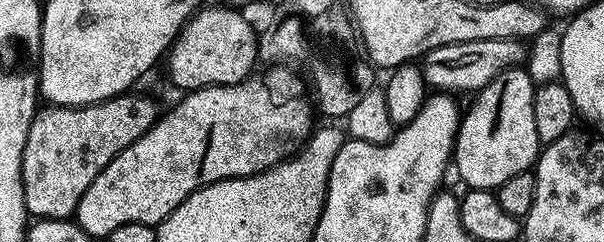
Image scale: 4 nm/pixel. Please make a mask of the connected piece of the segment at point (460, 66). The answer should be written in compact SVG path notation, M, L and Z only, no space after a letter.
M478 39L474 43L454 43L431 49L422 58L425 86L449 95L471 94L490 83L504 69L515 69L526 61L526 45L514 39Z

